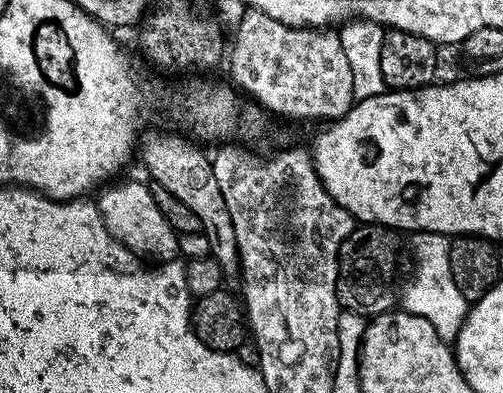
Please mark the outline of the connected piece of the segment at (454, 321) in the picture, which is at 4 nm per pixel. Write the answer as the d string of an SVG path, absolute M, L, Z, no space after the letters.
M416 232L412 238L412 279L403 283L398 298L407 314L422 316L434 324L434 332L444 342L455 343L462 324L468 319L470 304L458 292L454 276L450 276L450 238L447 234Z

